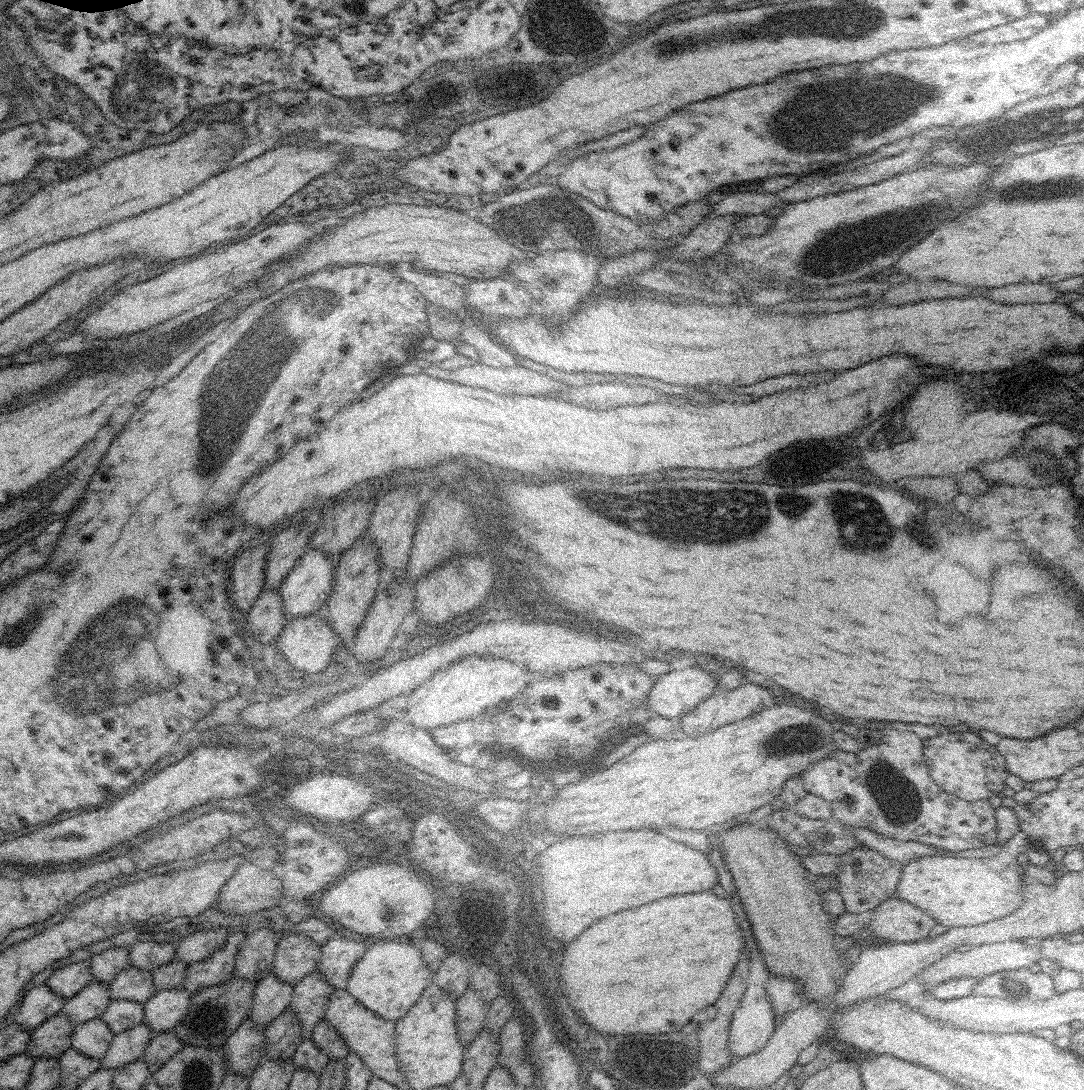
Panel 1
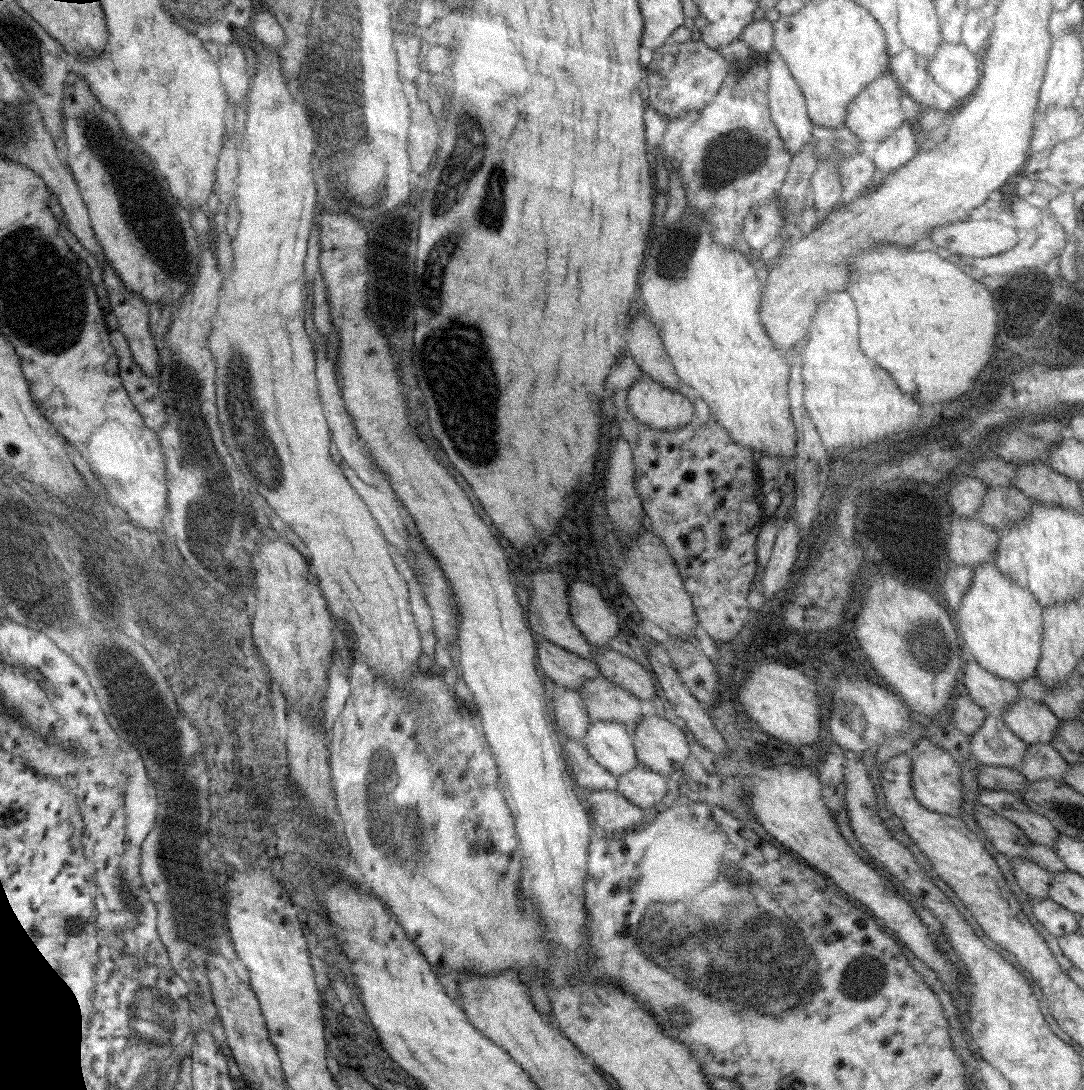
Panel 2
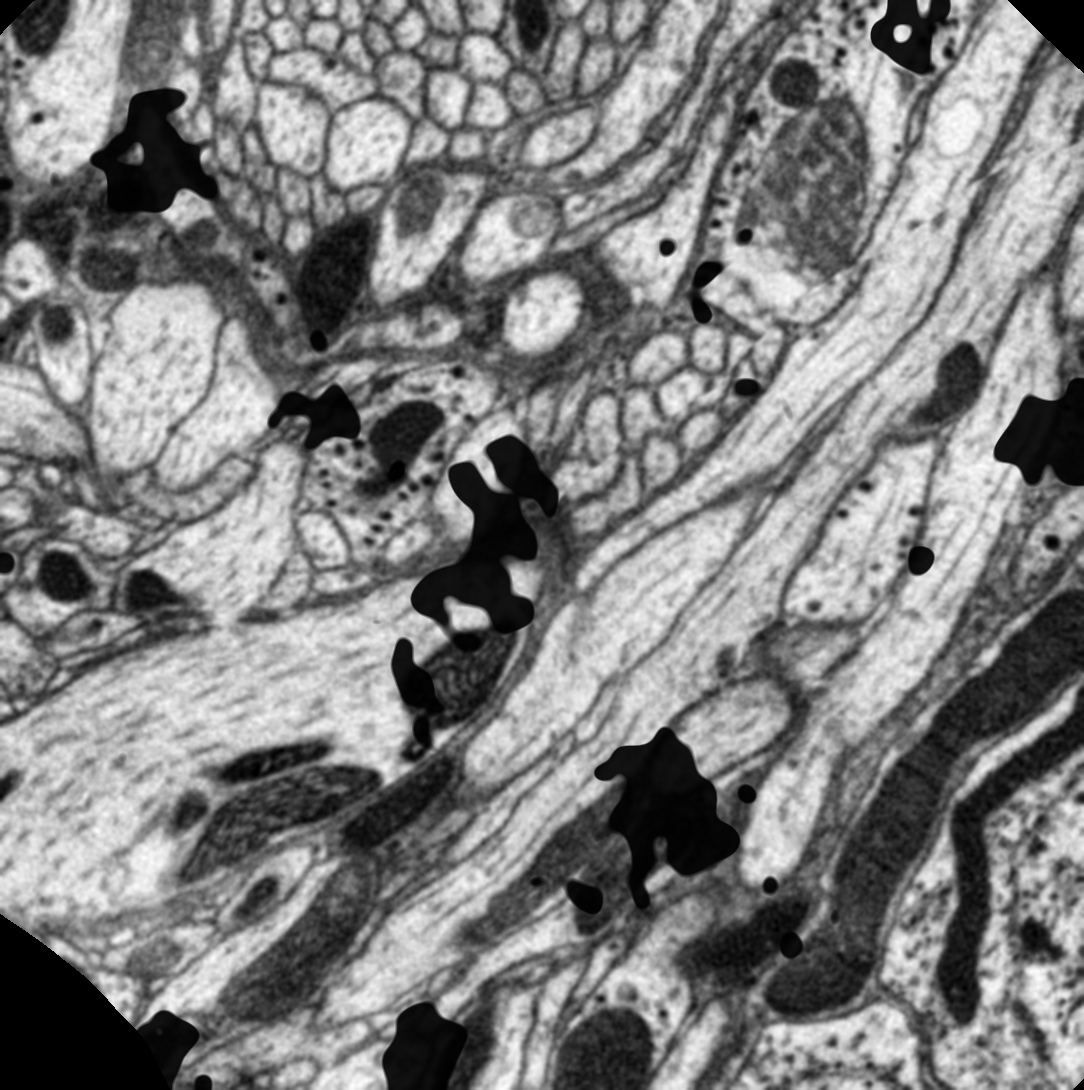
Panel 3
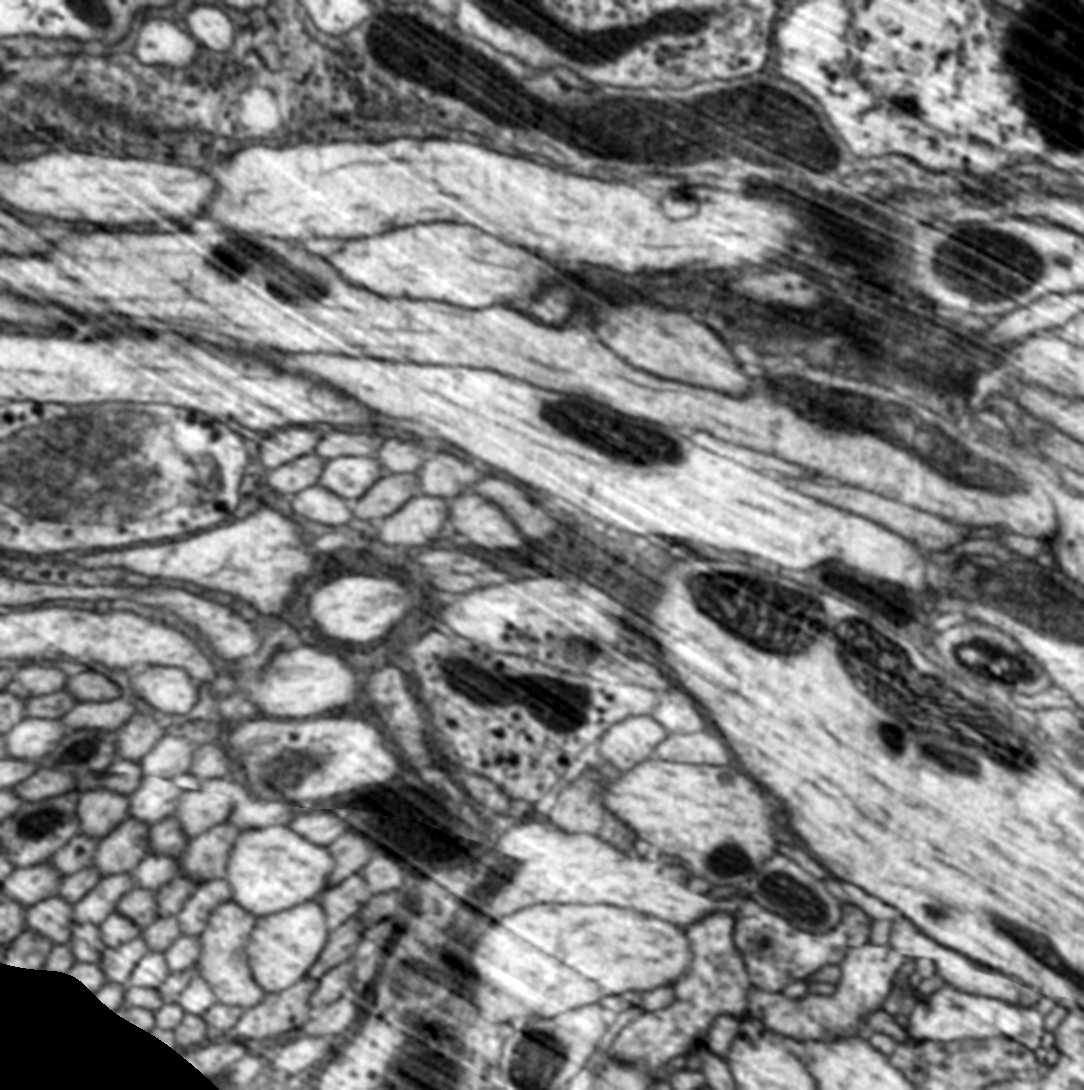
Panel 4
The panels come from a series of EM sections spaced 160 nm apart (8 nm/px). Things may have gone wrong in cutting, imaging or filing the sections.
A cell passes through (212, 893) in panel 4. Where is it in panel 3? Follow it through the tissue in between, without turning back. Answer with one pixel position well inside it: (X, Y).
(352, 47)

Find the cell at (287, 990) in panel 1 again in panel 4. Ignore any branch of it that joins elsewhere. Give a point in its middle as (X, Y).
(157, 795)

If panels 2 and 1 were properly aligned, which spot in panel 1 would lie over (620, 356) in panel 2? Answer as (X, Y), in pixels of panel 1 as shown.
(751, 668)

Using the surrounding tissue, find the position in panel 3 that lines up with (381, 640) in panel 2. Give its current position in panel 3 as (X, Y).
(739, 608)

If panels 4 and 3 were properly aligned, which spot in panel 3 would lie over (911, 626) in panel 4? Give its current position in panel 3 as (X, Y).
(333, 838)

